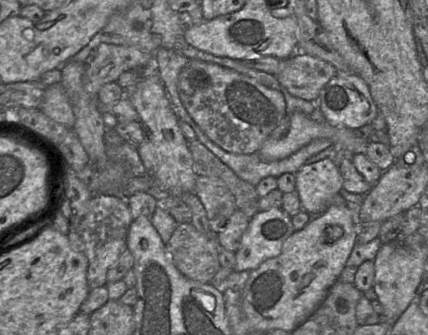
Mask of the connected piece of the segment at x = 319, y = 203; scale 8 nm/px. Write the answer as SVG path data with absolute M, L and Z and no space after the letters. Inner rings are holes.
M331 157L305 164L296 173L296 191L301 207L311 216L326 211L342 189L342 175Z

